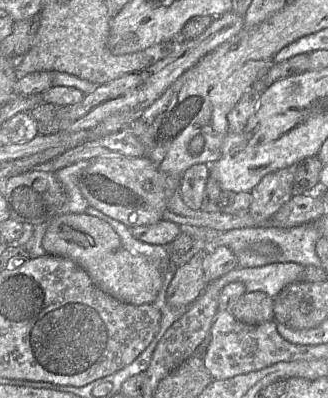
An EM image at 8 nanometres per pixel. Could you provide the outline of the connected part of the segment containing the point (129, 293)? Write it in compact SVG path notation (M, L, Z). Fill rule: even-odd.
M85 213L54 216L48 222L42 246L47 254L74 261L87 272L95 286L123 303L151 304L163 283L161 264L127 250L111 225Z

